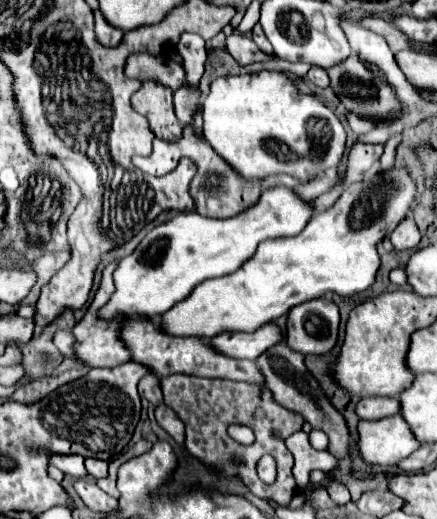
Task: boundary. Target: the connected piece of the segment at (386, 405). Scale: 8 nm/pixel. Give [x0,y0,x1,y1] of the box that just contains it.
[356,396,400,420]

